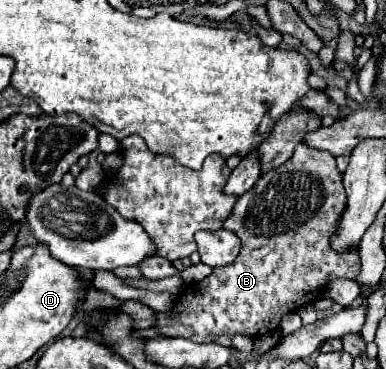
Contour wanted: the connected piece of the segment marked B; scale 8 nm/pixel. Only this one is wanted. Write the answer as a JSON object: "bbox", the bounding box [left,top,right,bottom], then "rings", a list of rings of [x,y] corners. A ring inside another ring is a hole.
{"bbox":[153,143,361,343],"rings":[[[305,143],[297,145],[293,157],[277,167],[277,171],[269,171],[259,177],[255,187],[237,199],[231,215],[225,219],[223,227],[237,233],[241,239],[241,253],[237,259],[231,265],[215,267],[207,279],[191,283],[185,293],[175,299],[169,317],[167,313],[155,313],[153,327],[165,337],[183,337],[197,343],[211,343],[213,335],[267,335],[279,327],[285,313],[315,303],[327,279],[355,279],[361,269],[359,253],[353,251],[353,255],[337,255],[329,247],[329,235],[333,235],[337,219],[341,217],[341,211],[345,211],[345,189],[341,181],[343,175],[329,151],[321,151]]]}

